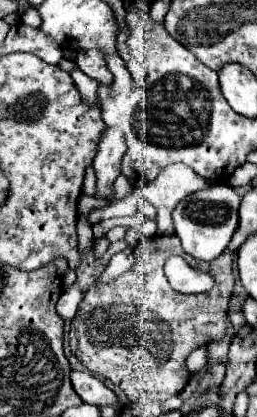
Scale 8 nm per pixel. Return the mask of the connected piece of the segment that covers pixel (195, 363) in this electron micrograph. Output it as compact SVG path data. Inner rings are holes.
M201 345L197 349L193 349L193 353L189 353L187 357L187 367L191 373L203 369L207 365L207 357L209 357L209 351L207 351L207 345Z

